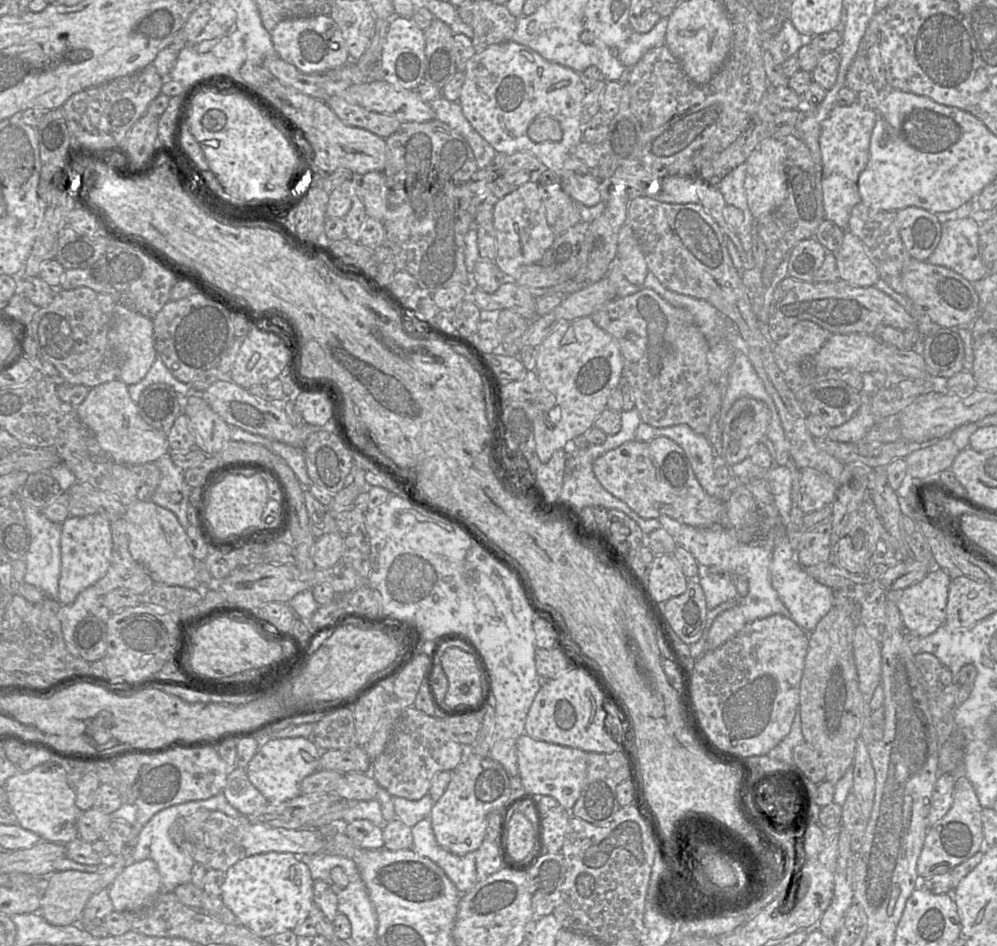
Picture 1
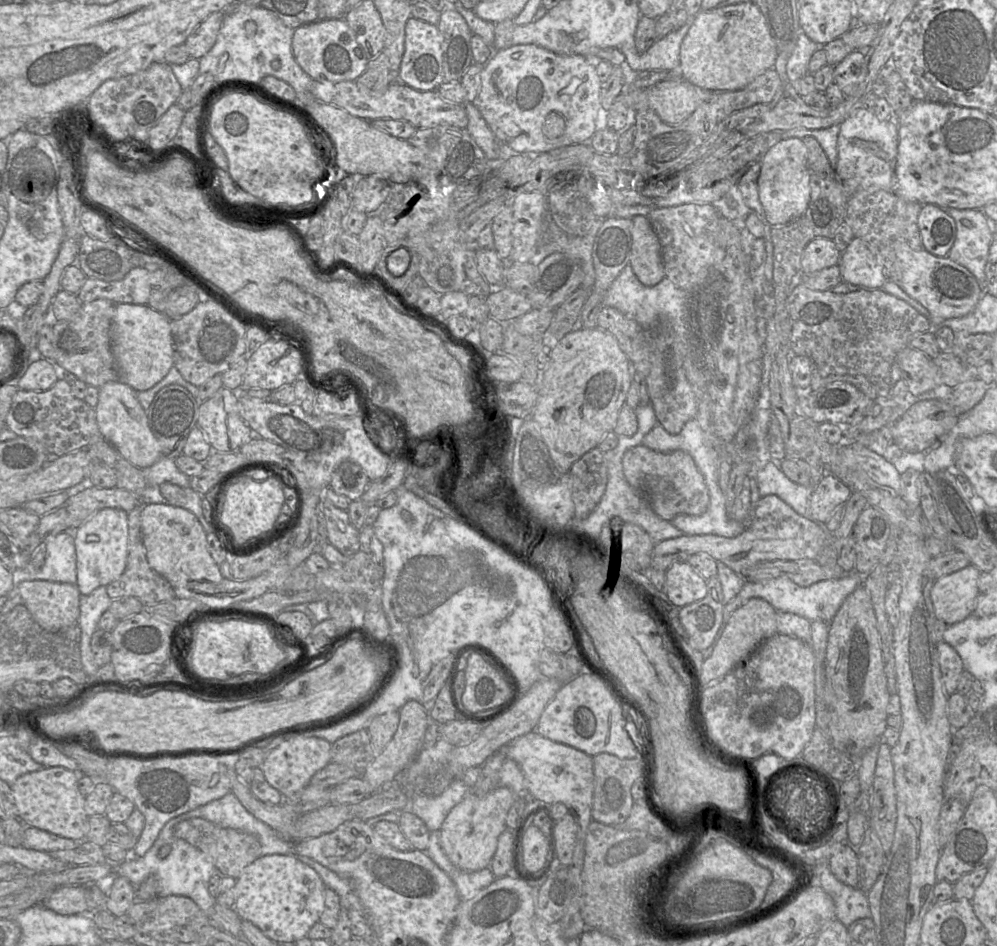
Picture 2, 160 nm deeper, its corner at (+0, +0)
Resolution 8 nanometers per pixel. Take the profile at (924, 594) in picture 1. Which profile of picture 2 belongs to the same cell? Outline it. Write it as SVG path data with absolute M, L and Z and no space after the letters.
M969 565L935 580L930 597L937 618L950 626L973 615L981 571Z

